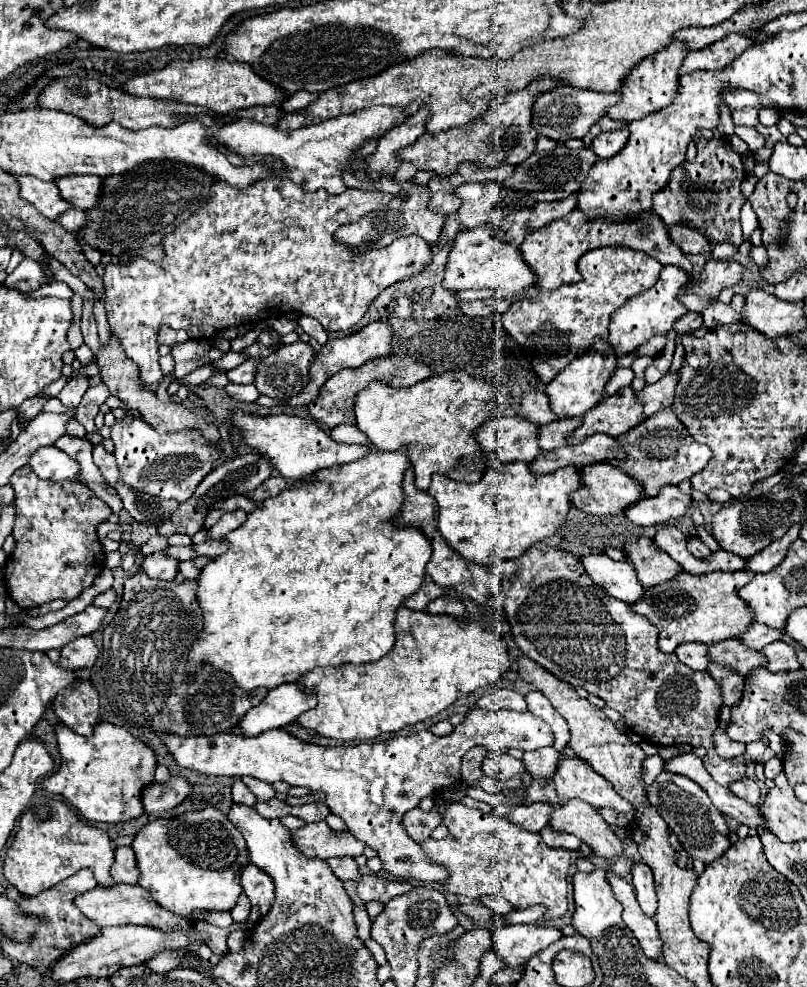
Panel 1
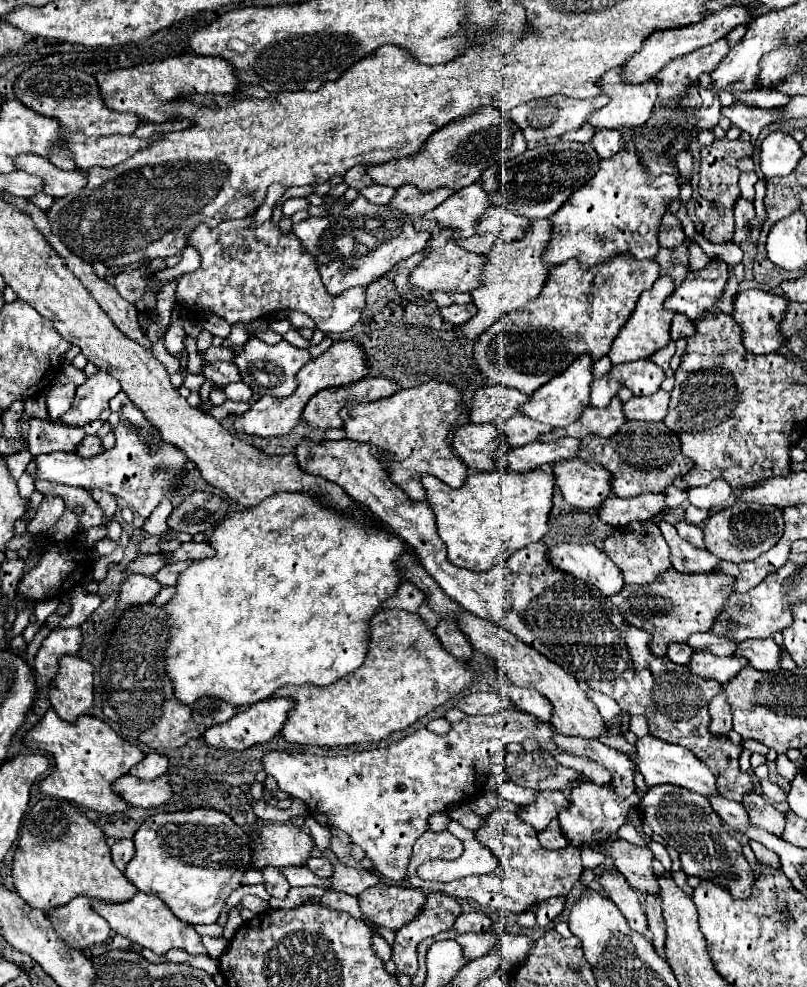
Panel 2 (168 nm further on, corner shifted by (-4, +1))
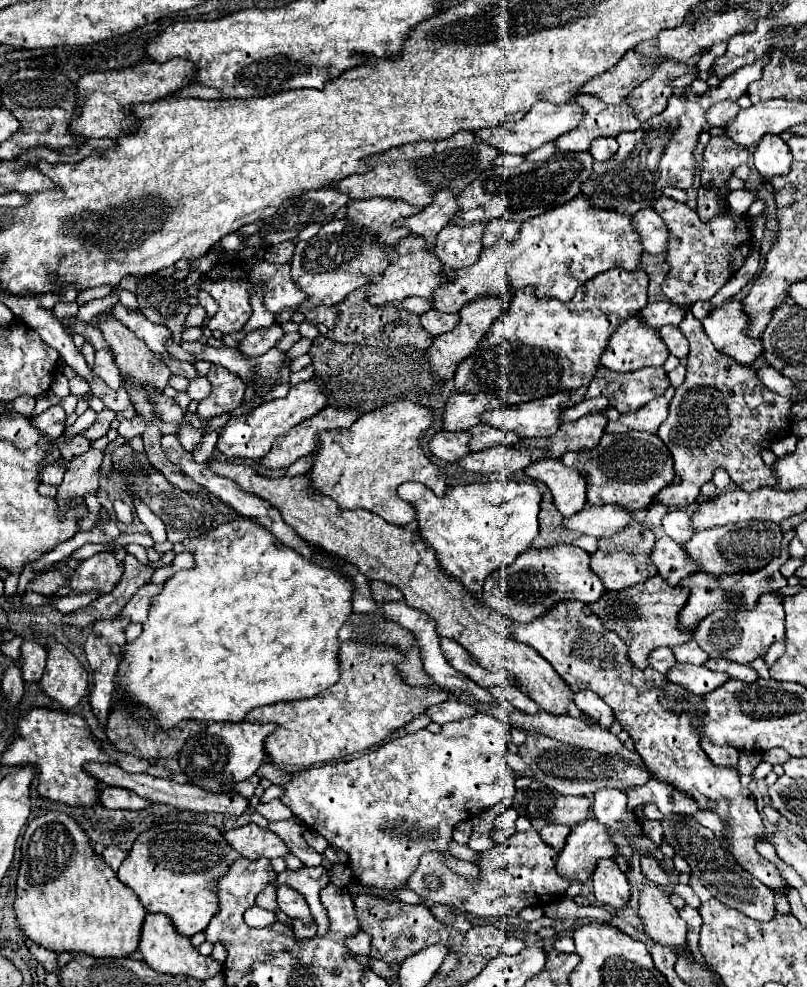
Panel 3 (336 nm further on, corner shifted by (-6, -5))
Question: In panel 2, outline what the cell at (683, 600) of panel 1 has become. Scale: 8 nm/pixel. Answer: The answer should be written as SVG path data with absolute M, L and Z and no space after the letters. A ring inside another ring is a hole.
M669 567L649 585L625 585L621 593L611 595L609 601L617 605L621 617L625 617L629 625L653 635L649 651L655 657L661 657L665 655L667 643L687 641L693 633L709 631L709 625L713 625L717 613L723 609L723 601L731 595L729 585L733 585L733 577L717 573L683 575Z

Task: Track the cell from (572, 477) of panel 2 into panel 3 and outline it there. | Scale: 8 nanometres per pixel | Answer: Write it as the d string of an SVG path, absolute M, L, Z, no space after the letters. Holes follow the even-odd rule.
M541 459L525 469L531 479L543 481L555 499L555 507L563 517L571 517L587 507L585 495L585 479L575 471L575 467L567 467L561 459Z

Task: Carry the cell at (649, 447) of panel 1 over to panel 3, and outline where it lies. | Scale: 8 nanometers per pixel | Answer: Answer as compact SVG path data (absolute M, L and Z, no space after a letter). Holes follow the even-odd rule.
M641 431L605 433L597 447L571 451L563 455L561 461L569 467L577 467L585 475L587 501L591 505L617 503L631 511L649 509L655 495L675 479L675 467L667 445L657 435Z

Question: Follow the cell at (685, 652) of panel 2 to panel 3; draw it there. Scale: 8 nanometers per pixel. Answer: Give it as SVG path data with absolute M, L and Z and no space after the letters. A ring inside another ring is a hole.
M657 647L653 653L651 653L651 659L649 659L649 665L653 669L657 669L659 673L667 673L673 665L675 665L675 657L673 657L673 651L669 647Z

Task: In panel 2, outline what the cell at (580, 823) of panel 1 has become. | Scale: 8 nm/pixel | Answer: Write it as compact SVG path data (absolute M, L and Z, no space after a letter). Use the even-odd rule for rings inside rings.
M617 837L617 841L609 841L605 849L601 849L621 871L627 879L627 883L647 895L659 895L659 883L653 873L651 861L653 853L647 847L637 847L633 843L627 843Z

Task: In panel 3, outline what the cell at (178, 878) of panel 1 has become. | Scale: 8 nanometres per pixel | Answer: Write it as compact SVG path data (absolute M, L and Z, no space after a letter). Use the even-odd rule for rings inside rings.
M169 823L169 825L153 827L135 839L129 851L129 857L123 861L123 867L119 867L117 871L117 877L121 879L121 883L125 883L137 893L139 901L145 905L147 911L165 913L167 917L171 917L171 921L175 923L181 935L193 937L195 933L203 931L209 925L209 921L219 913L217 885L219 885L219 879L229 871L229 867L237 859L241 857L223 839L223 833L219 829L211 825L203 825L203 823Z

